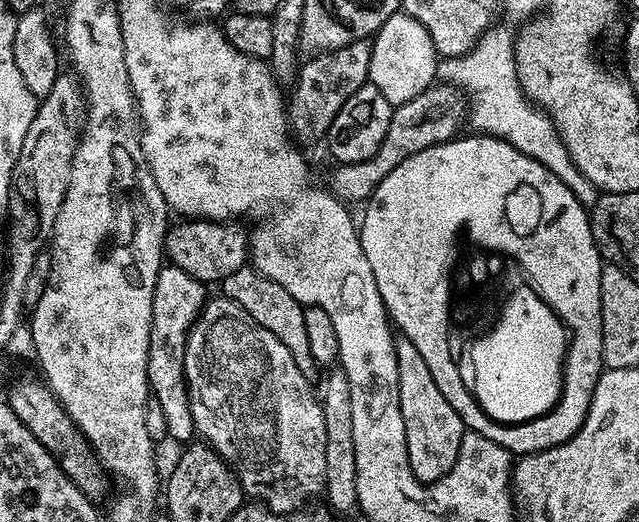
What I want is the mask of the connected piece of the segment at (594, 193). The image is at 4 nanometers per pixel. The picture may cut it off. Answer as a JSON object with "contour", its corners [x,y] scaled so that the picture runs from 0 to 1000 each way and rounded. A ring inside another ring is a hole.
{"contour":[[[784,46],[773,48],[748,77],[745,88],[725,107],[695,113],[689,121],[687,142],[698,159],[731,176],[737,190],[731,226],[737,241],[740,234],[746,247],[742,251],[748,259],[786,264],[789,272],[798,272],[801,280],[812,284],[812,291],[844,307],[850,322],[875,337],[875,345],[881,345],[881,352],[894,360],[894,368],[915,397],[930,393],[937,377],[934,358],[925,352],[925,345],[919,345],[912,330],[906,330],[900,307],[894,307],[884,272],[858,218],[845,203],[834,201],[818,176],[809,144],[809,100],[801,63],[797,67]]]}

